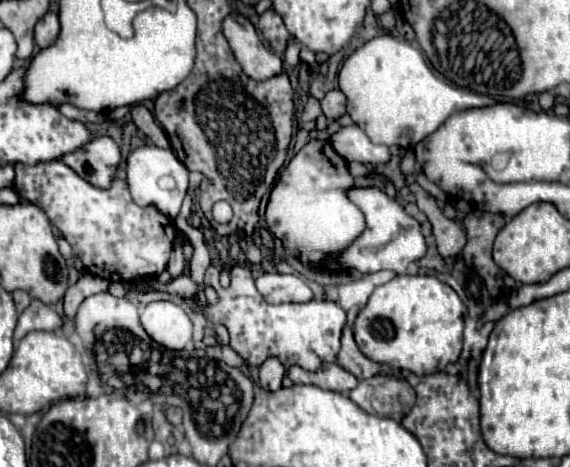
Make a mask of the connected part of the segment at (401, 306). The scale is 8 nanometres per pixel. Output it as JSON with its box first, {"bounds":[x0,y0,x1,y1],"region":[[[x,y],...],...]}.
{"bounds":[352,276,466,376],"region":[[[396,276],[374,288],[352,330],[358,348],[370,360],[424,376],[440,372],[460,358],[464,314],[466,306],[460,296],[438,278]]]}

